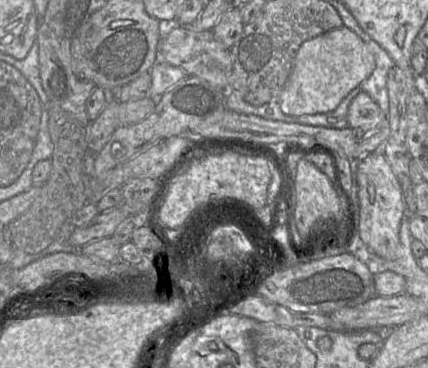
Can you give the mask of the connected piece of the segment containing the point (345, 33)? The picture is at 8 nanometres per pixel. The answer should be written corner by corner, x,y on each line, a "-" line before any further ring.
345,26
332,29
300,46
292,72
279,95
280,108
293,117
331,112
375,67
374,54
355,32

